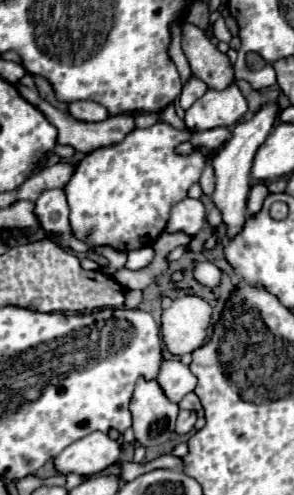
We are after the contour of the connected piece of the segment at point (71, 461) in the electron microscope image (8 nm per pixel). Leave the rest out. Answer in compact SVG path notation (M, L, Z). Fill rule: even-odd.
M97 431L77 439L67 449L63 449L53 459L53 467L63 475L67 473L93 475L113 465L119 459L119 455L121 455L119 443L109 439L109 435Z

